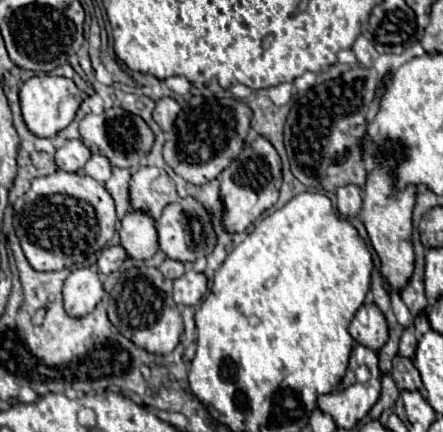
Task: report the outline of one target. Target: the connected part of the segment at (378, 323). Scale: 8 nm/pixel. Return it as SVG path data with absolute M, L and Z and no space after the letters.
M363 304L351 326L349 326L349 334L355 338L357 332L357 342L361 342L363 346L373 348L375 352L379 348L383 348L383 344L389 338L389 328L387 328L387 320L383 316L383 312L375 306L375 304Z

